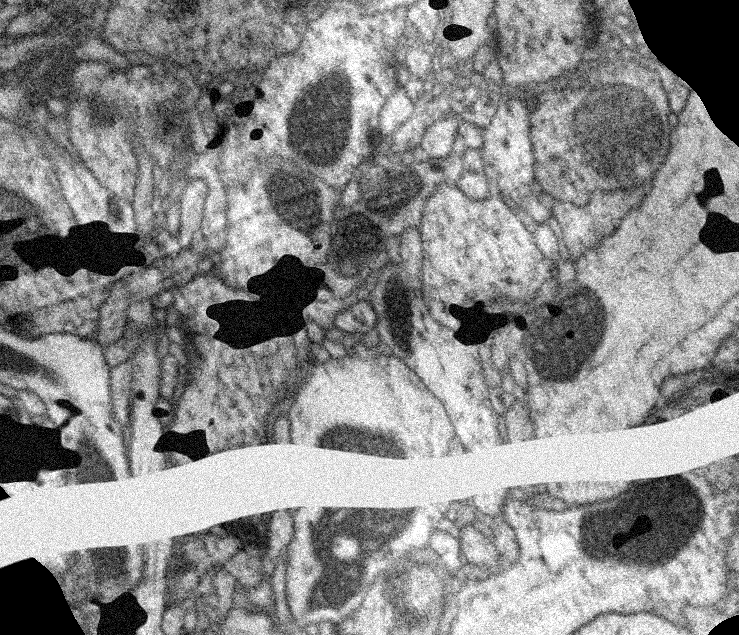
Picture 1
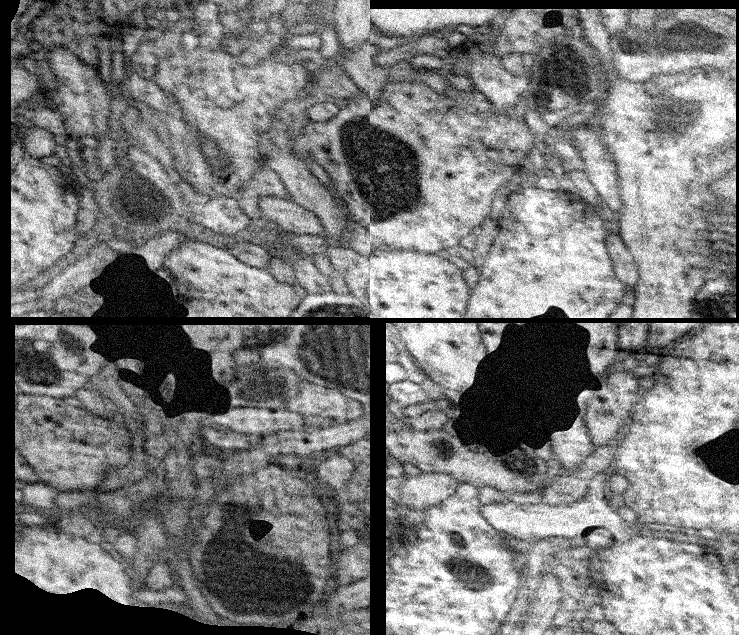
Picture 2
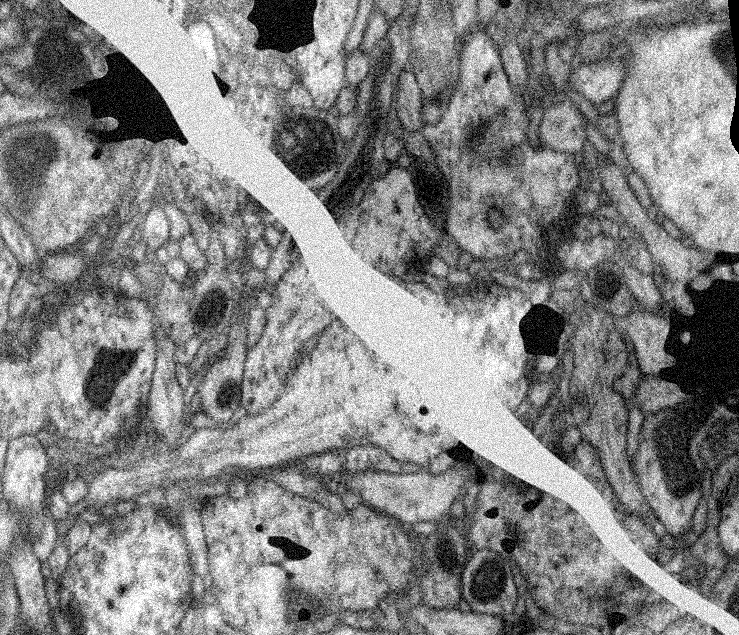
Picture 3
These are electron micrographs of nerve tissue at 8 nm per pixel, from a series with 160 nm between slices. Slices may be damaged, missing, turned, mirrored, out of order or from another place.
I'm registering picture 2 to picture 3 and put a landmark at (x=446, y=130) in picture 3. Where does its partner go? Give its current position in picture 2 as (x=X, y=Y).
(x=348, y=195)

